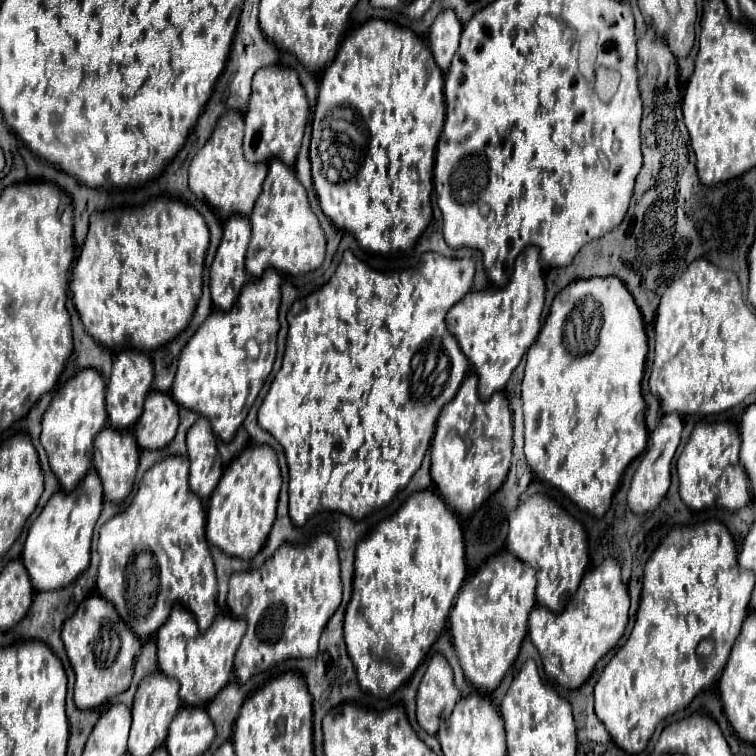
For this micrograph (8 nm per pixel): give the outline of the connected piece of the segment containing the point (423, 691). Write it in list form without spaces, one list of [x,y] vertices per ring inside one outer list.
[[[433,654],[417,692],[417,724],[435,734],[441,718],[453,710],[459,696],[449,662],[441,654]]]

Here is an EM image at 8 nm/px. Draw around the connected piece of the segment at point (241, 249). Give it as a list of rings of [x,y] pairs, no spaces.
[[[233,214],[227,218],[223,228],[223,240],[217,248],[211,266],[211,298],[221,310],[229,310],[247,282],[245,252],[249,244],[249,218]]]

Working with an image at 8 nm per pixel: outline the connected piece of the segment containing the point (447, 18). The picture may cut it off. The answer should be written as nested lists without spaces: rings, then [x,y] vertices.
[[[443,10],[431,30],[429,30],[429,46],[433,50],[435,62],[443,72],[449,70],[451,60],[459,48],[459,38],[461,38],[461,22],[457,20],[453,10]]]

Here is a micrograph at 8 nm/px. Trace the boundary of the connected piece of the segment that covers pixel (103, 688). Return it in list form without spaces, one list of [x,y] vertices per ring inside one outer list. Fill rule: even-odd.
[[[99,594],[87,596],[75,614],[65,620],[61,638],[75,670],[75,706],[99,708],[125,692],[131,686],[133,668],[141,654],[141,640],[129,630],[125,620],[117,614],[115,606]]]

